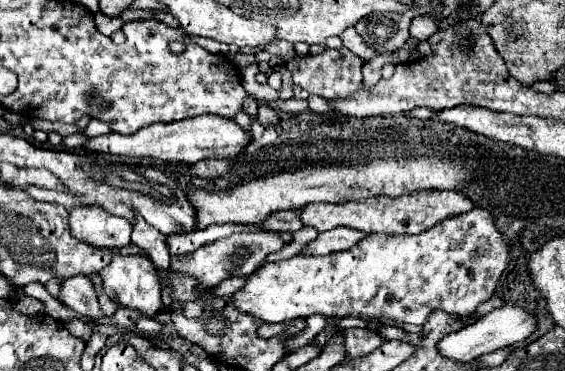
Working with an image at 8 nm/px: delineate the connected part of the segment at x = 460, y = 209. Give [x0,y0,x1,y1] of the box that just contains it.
[302,192,474,236]

